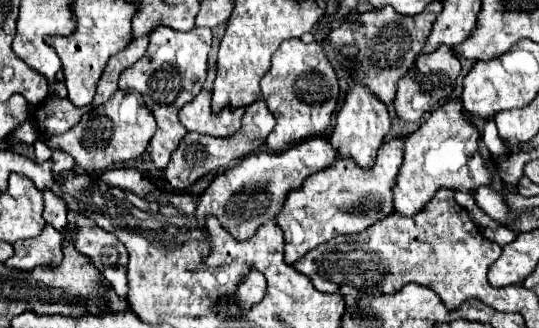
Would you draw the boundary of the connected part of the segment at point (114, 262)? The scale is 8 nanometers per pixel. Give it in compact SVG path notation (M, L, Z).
M68 212L68 222L80 226L78 238L76 238L76 250L82 254L88 254L94 262L94 266L104 274L104 278L110 282L112 288L122 288L124 294L128 290L126 286L126 264L128 264L128 252L120 244L120 240L104 232L94 224L92 218L82 216L78 212Z

